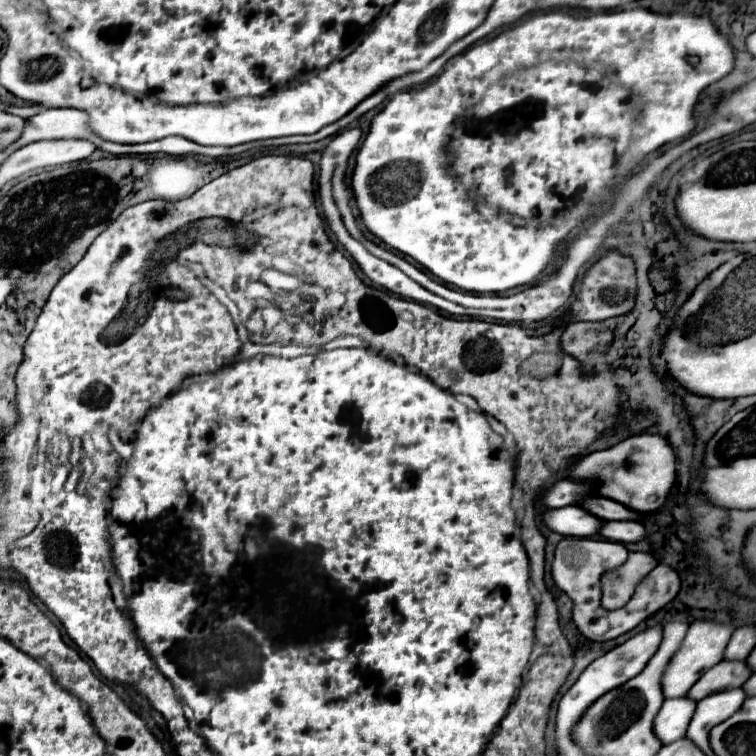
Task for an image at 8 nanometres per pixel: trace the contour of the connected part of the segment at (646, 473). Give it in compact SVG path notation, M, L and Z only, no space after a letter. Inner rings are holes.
M636 434L616 446L592 452L578 460L570 470L572 478L596 478L600 484L594 488L600 496L616 500L640 514L656 512L664 506L676 482L676 454L670 442L660 434Z

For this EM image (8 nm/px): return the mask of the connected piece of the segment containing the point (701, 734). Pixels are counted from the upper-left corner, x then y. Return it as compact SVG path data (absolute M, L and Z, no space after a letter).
M732 688L732 690L724 690L724 692L716 692L704 700L698 702L694 718L688 726L686 736L698 746L704 748L706 752L712 752L708 746L708 730L712 730L712 726L718 726L720 722L724 722L726 718L730 718L746 700L746 694L742 688Z

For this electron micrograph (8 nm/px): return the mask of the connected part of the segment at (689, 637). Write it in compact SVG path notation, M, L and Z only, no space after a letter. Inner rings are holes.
M696 620L696 622L692 622L680 650L674 654L674 658L670 660L670 664L664 672L664 678L662 678L664 696L666 698L686 696L686 692L698 682L702 672L716 666L724 658L724 646L728 644L728 638L732 636L732 632L734 632L732 624L720 624L720 622L714 622L714 620Z

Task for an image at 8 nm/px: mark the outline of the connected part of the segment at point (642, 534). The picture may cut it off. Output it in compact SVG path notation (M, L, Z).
M604 522L600 536L614 542L640 542L646 538L646 528L640 522Z

